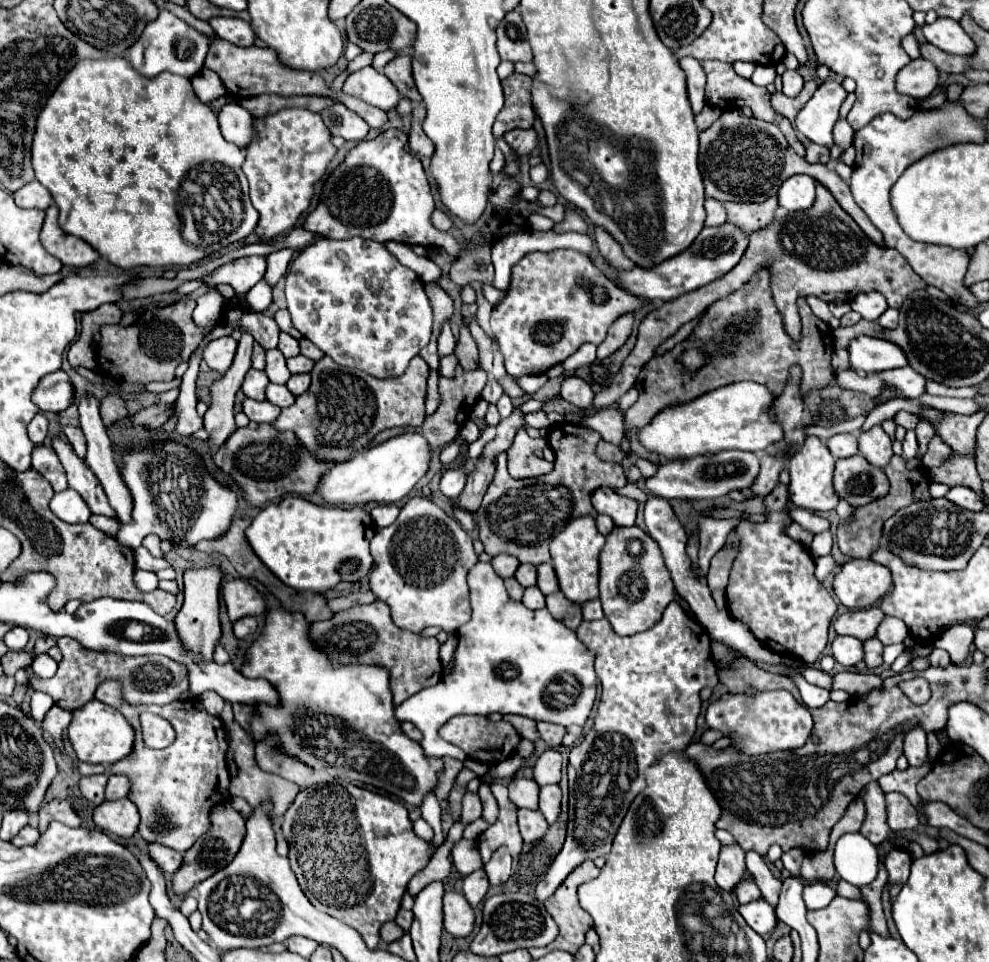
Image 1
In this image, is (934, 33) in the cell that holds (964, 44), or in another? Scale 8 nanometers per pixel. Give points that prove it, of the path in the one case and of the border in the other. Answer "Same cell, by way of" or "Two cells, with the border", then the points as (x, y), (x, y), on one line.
Same cell, by way of (943, 35)

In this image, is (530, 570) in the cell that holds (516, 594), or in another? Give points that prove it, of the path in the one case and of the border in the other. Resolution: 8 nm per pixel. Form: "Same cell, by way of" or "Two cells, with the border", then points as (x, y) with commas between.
Two cells, with the border (514, 577), (518, 580), (518, 583), (520, 583), (520, 585), (522, 585), (522, 587), (525, 588)

